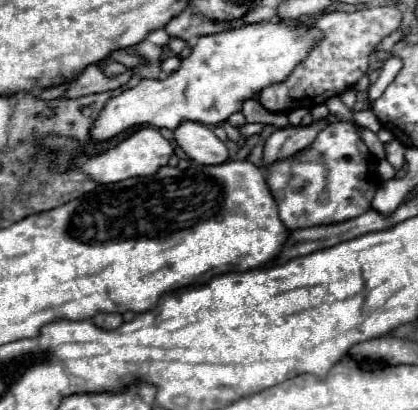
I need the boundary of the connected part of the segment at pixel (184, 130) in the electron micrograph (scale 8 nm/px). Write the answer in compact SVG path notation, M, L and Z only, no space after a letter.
M183 121L175 131L175 143L187 153L191 161L201 165L219 165L227 161L227 147L215 137L215 133L201 123Z

